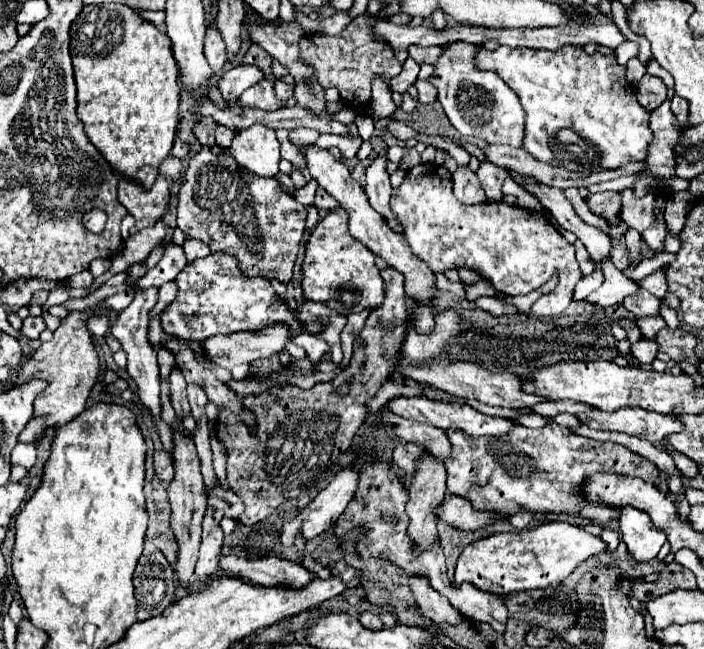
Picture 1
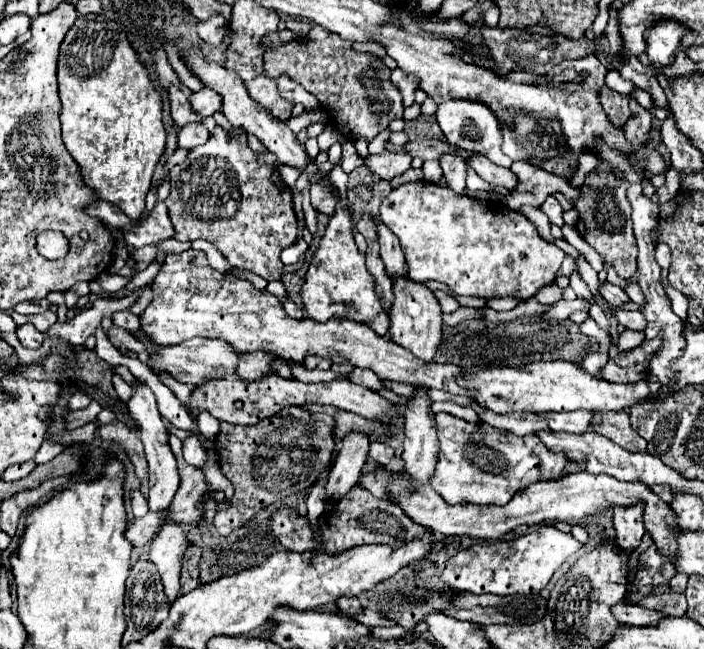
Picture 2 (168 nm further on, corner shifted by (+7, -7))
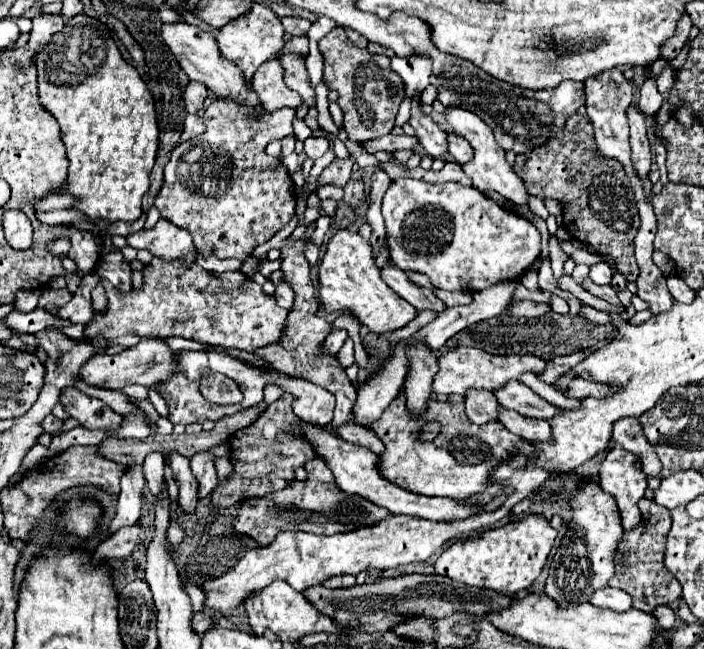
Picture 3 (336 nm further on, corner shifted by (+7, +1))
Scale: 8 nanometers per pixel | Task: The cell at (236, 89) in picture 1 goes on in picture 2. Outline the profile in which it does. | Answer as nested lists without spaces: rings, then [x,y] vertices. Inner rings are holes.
[[[203,87],[201,91],[193,93],[189,101],[191,101],[193,109],[201,115],[213,115],[213,113],[221,111],[221,95],[213,93],[213,89],[209,89],[209,87]]]

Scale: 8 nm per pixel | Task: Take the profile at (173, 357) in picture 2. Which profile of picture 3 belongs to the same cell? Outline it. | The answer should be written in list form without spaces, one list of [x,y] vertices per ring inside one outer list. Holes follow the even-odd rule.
[[[143,339],[137,347],[131,347],[119,355],[107,355],[107,353],[99,353],[95,357],[91,357],[85,365],[81,365],[79,369],[79,377],[89,383],[89,385],[97,385],[101,389],[113,389],[113,391],[121,391],[125,385],[145,385],[145,387],[153,387],[161,381],[165,381],[171,373],[173,373],[173,351],[165,345],[165,341],[161,339]]]

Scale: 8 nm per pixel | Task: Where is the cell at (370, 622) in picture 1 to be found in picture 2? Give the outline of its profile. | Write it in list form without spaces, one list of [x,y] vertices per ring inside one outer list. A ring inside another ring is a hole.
[[[341,597],[341,599],[337,601],[337,607],[339,607],[339,611],[341,611],[343,615],[349,615],[349,617],[359,615],[359,611],[361,611],[361,603],[359,603],[357,597]]]

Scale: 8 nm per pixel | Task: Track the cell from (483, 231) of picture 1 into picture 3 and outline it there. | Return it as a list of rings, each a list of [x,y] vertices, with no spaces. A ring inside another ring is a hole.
[[[397,179],[383,197],[383,217],[391,261],[399,269],[425,273],[435,289],[475,293],[503,279],[523,275],[541,255],[541,235],[525,217],[499,207],[481,191],[463,187],[461,183],[431,185],[417,179]]]

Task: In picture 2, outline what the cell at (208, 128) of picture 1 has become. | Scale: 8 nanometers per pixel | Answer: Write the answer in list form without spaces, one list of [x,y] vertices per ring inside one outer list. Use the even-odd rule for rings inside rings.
[[[189,123],[179,129],[179,147],[183,149],[193,149],[203,143],[207,143],[209,133],[203,127],[203,123]]]

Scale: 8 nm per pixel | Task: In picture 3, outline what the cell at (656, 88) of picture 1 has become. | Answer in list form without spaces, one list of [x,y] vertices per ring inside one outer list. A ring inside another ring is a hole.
[[[631,105],[627,109],[629,117],[629,145],[631,145],[631,155],[633,155],[633,167],[637,169],[637,175],[641,175],[641,181],[645,181],[645,193],[649,193],[649,203],[651,203],[651,189],[653,183],[649,181],[649,167],[651,167],[651,147],[647,139],[647,125],[645,125],[645,115]]]

